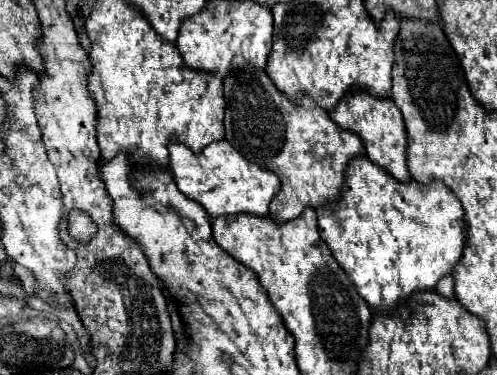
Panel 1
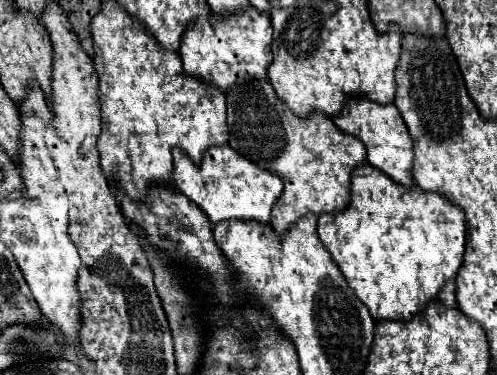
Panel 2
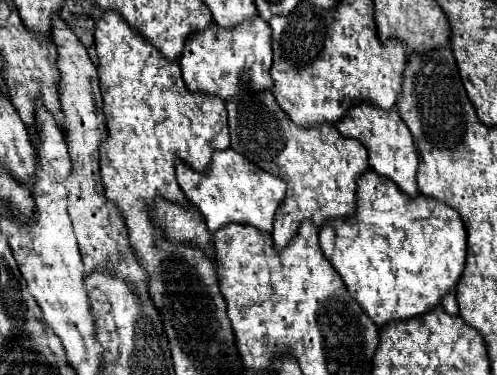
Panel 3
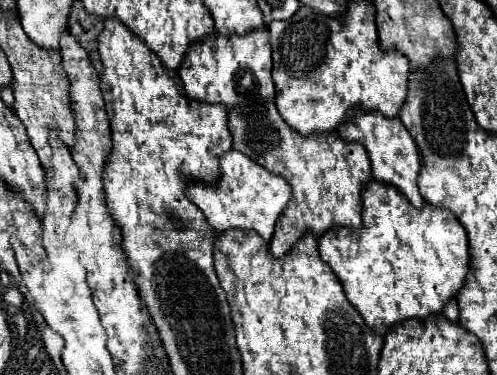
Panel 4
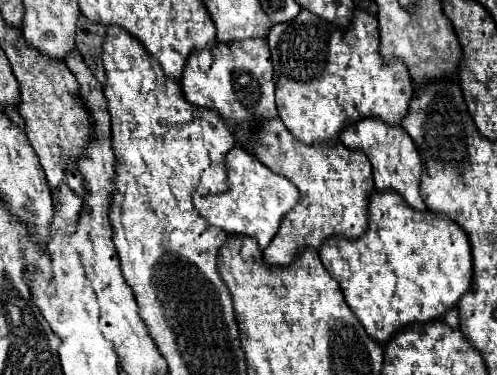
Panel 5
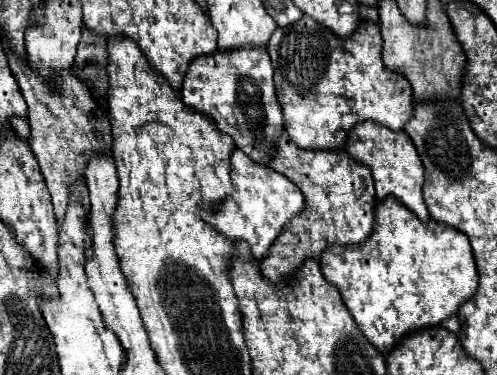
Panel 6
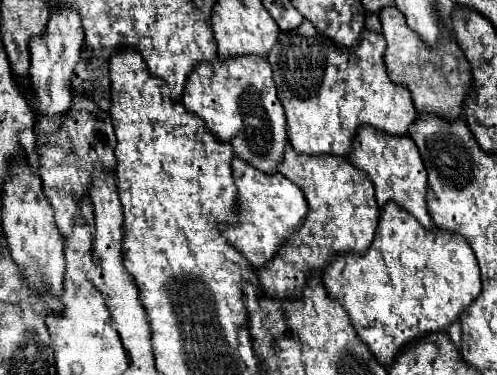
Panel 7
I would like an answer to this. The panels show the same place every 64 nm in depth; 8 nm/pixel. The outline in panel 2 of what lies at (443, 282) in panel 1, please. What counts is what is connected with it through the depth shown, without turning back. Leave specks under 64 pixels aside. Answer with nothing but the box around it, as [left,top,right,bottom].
[438,280,456,306]

